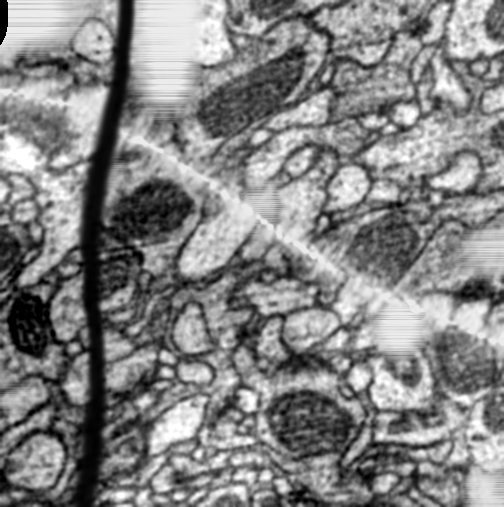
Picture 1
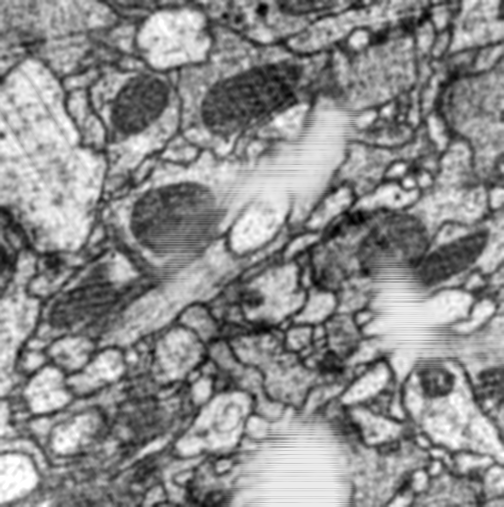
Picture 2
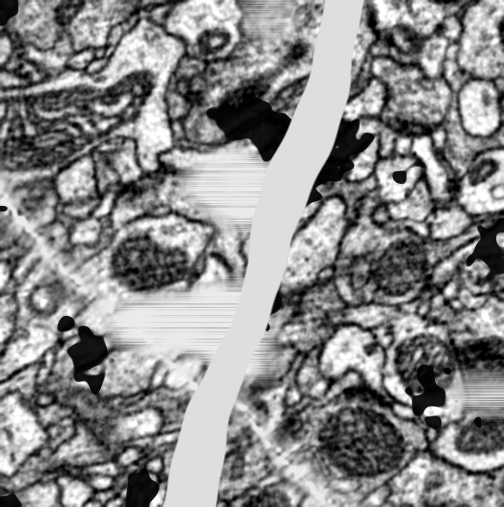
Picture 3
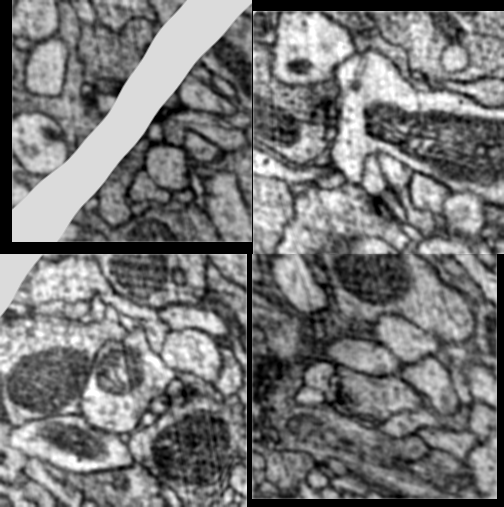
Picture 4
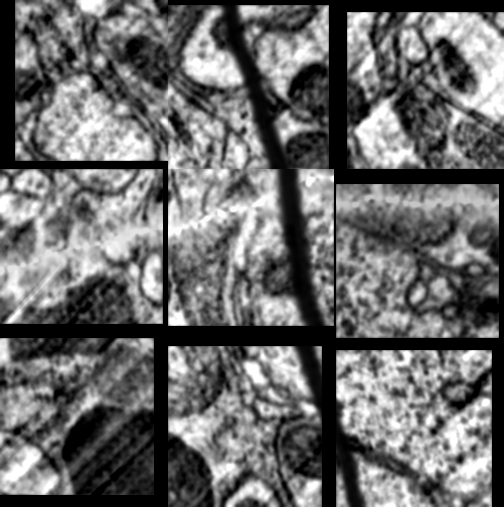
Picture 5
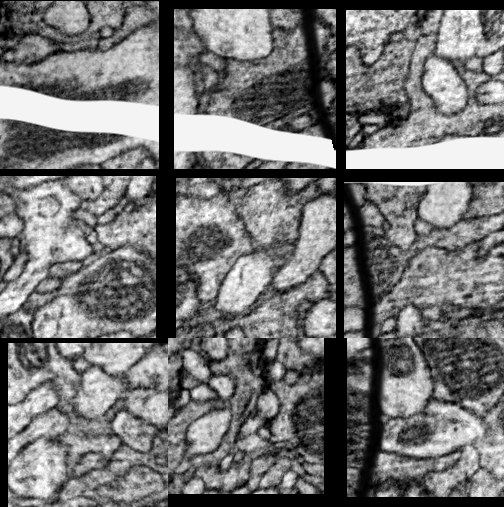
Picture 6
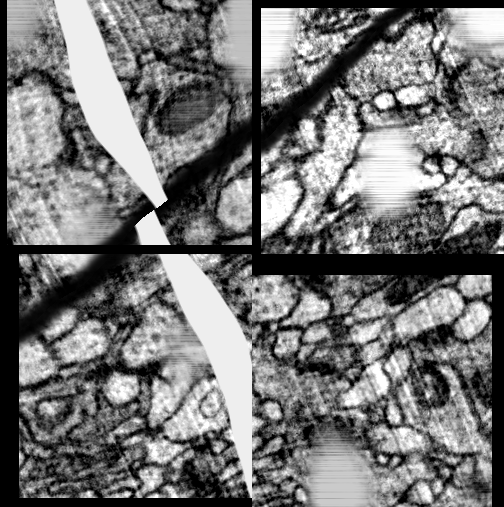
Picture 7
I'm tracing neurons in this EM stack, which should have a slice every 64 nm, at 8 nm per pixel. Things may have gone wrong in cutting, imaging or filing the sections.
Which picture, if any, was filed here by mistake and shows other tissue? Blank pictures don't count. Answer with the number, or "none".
5

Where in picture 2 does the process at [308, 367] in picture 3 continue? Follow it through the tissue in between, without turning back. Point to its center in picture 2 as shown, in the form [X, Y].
[297, 337]

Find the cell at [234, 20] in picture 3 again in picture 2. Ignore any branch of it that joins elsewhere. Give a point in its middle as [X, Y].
[172, 37]

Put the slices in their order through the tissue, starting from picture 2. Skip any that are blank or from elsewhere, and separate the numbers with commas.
2, 7, 1, 6, 4, 3

